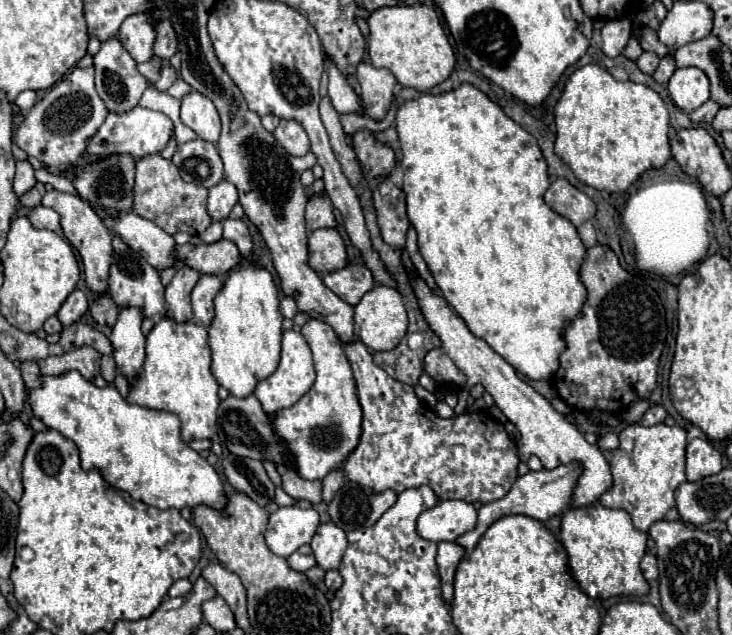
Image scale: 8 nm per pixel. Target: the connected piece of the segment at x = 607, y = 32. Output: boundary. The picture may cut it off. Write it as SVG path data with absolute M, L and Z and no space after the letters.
M628 19L606 21L606 25L600 29L602 51L608 57L618 57L630 39L630 33L632 33L632 23Z

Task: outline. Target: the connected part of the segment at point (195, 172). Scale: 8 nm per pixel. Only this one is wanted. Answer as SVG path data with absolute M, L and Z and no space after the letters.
M204 139L180 143L176 153L172 155L172 163L178 167L184 181L202 185L206 189L224 179L224 169L216 145Z

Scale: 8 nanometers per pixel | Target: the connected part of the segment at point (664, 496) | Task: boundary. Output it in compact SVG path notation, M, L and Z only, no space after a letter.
M660 423L654 427L624 427L620 431L620 447L610 457L612 487L600 497L600 503L604 507L628 511L634 527L646 533L652 523L664 519L664 515L676 505L674 489L686 481L686 443L686 431L678 425L668 427Z

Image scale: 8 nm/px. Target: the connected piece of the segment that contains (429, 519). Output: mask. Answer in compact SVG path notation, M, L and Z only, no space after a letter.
M448 499L420 513L416 533L422 539L434 543L456 541L458 535L472 531L474 525L476 525L476 509L466 501Z

